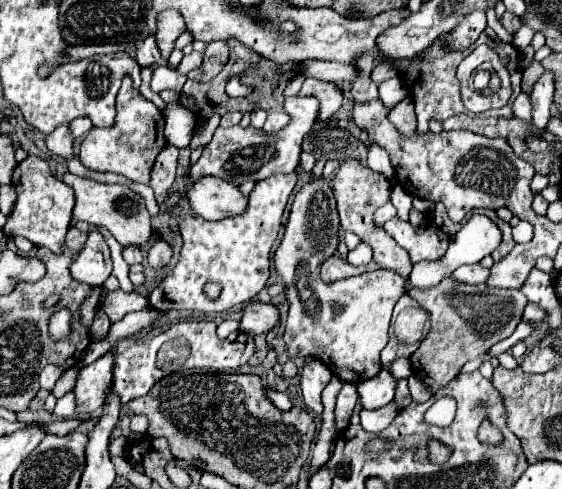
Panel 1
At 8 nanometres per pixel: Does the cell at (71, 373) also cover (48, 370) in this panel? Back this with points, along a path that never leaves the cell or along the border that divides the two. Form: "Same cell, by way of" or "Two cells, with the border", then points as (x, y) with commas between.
Two cells, with the border (51, 391), (54, 389), (58, 379), (63, 375), (63, 373), (65, 373), (66, 369)

